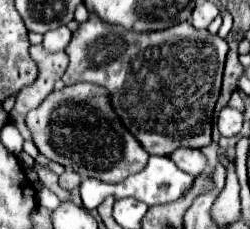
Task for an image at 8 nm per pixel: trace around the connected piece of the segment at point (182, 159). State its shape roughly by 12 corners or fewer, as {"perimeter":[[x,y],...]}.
{"perimeter":[[175,149],[169,159],[197,177],[207,169],[199,149]]}

